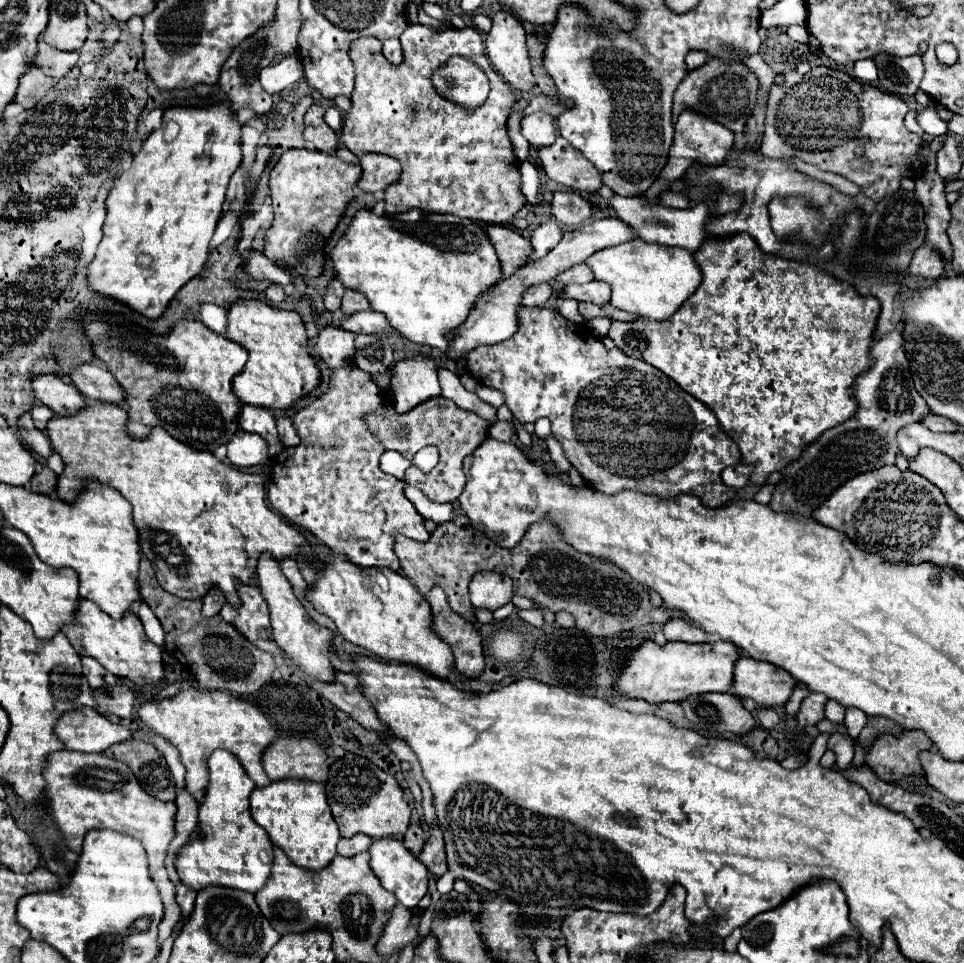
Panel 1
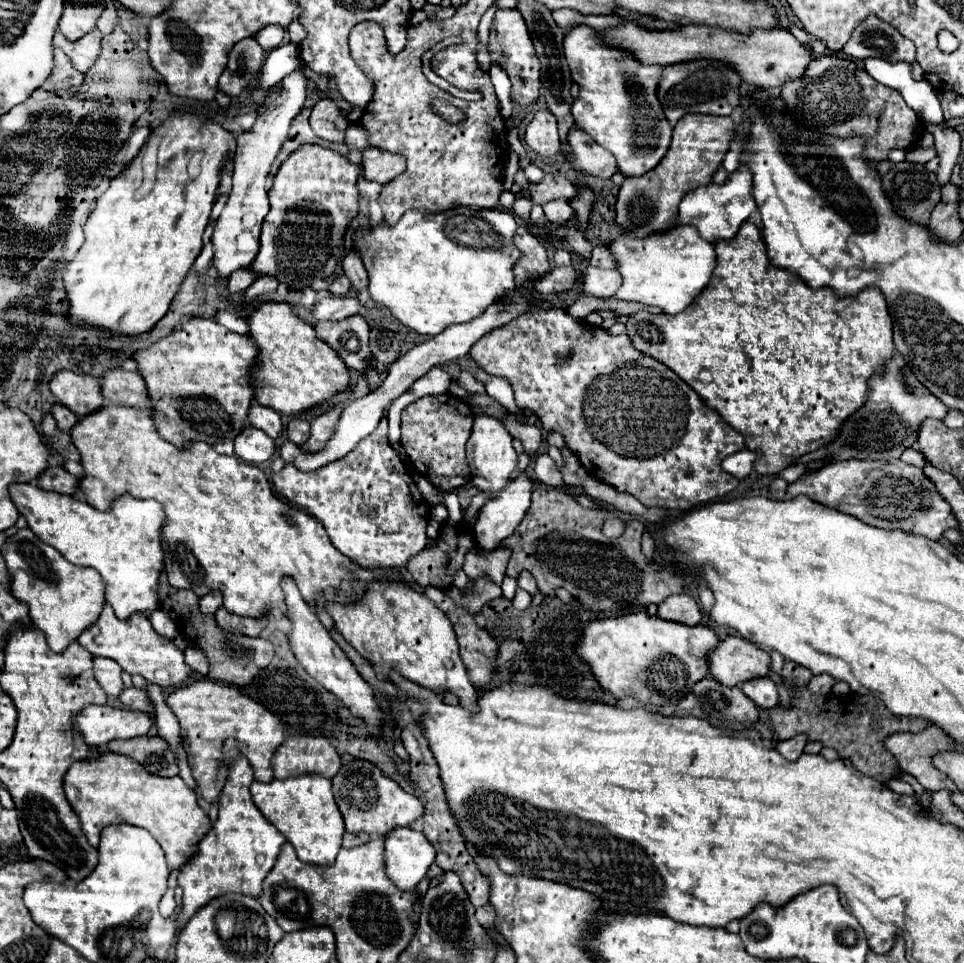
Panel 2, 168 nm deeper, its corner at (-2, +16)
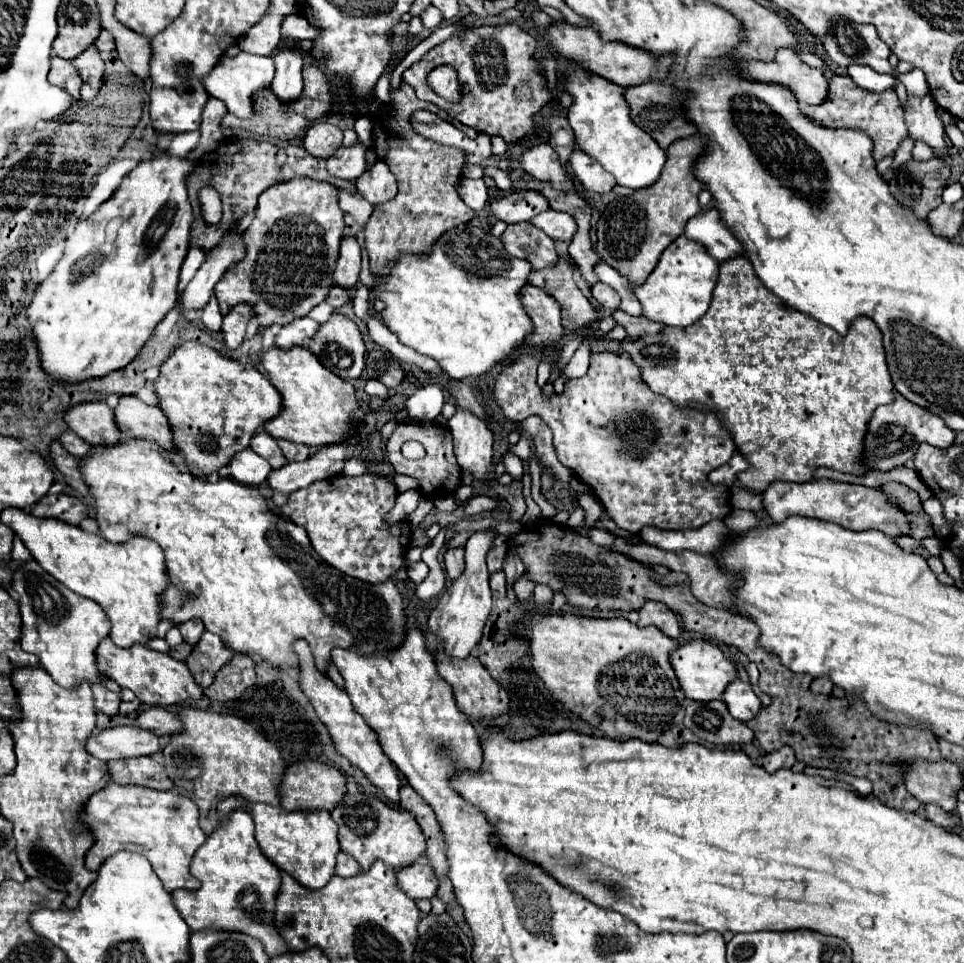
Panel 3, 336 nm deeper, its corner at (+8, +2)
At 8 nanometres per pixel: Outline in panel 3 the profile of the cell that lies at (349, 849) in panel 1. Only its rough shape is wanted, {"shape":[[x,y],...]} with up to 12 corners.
{"shape":[[338,852],[336,874],[358,874],[358,862]]}

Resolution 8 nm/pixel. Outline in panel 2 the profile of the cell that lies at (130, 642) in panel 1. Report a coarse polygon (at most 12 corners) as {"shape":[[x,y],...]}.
{"shape":[[104,610],[78,642],[162,688],[190,668],[146,614]]}

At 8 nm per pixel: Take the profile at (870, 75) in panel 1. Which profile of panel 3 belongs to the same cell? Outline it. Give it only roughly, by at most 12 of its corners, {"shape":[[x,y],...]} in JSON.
{"shape":[[848,66],[848,76],[864,90],[896,88],[894,78],[870,66]]}

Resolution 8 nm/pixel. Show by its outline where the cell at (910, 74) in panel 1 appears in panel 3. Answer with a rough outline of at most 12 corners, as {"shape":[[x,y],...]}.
{"shape":[[834,18],[822,44],[838,66],[894,74],[870,24]]}

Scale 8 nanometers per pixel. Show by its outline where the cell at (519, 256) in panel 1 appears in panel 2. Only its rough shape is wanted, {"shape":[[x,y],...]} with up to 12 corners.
{"shape":[[526,226],[512,242],[522,252],[514,264],[516,286],[550,270],[546,248]]}

